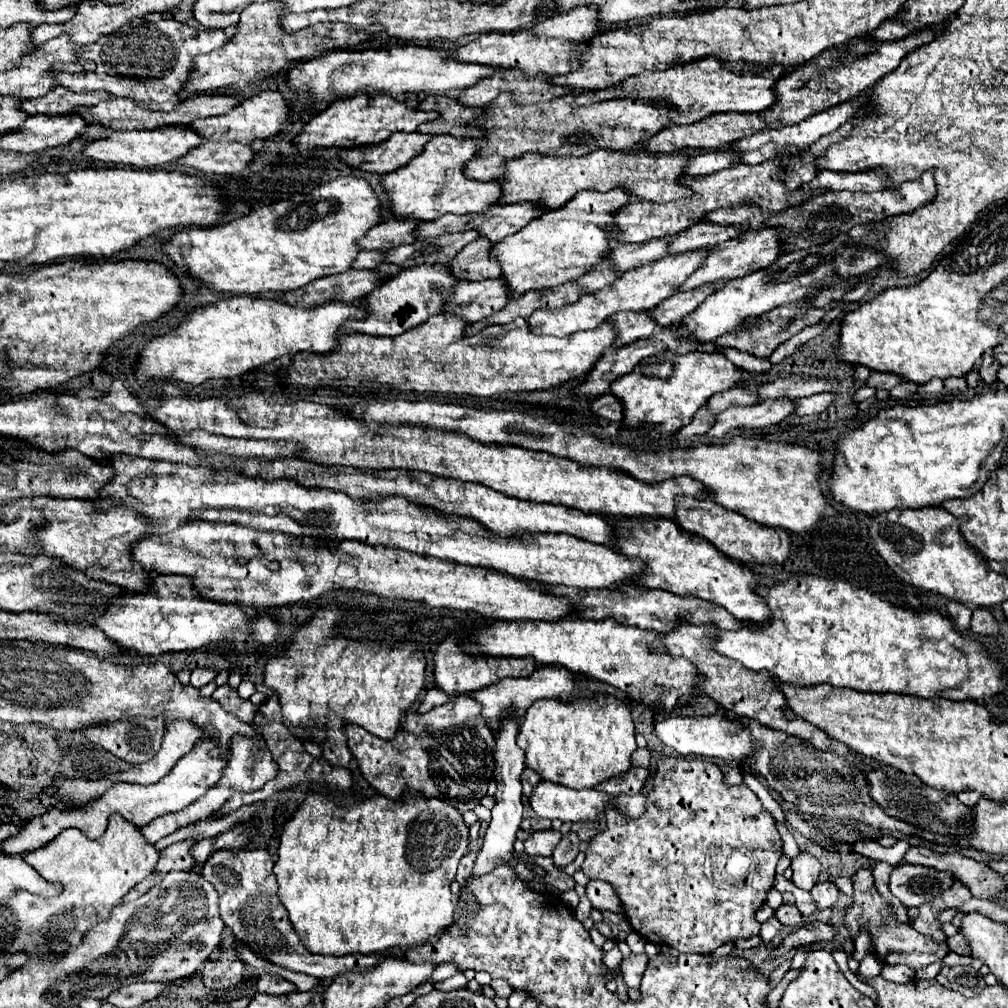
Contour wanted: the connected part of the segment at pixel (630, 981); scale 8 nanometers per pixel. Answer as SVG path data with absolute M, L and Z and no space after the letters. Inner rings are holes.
M632 954L628 960L622 960L620 972L628 988L640 988L640 980L642 980L646 962L648 962L646 954Z

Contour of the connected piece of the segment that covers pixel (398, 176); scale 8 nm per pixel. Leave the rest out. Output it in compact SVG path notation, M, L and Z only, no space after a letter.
M436 134L424 150L408 162L408 166L398 168L384 176L382 184L390 194L390 208L398 218L416 220L436 220L444 214L468 214L484 212L500 202L500 180L482 182L464 176L464 164L470 162L480 148L484 138L456 138L450 134Z

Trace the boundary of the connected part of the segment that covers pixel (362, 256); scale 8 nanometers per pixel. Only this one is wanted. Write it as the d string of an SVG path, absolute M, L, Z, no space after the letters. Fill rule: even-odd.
M362 250L354 262L354 268L364 270L364 268L378 268L384 264L384 260L380 260L380 256L384 256L384 252L388 250Z

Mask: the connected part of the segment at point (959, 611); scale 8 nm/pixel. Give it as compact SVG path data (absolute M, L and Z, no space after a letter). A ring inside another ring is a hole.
M950 602L948 614L950 614L950 618L958 630L962 630L962 632L970 630L970 620L972 620L972 608L970 606L960 604L960 602Z

